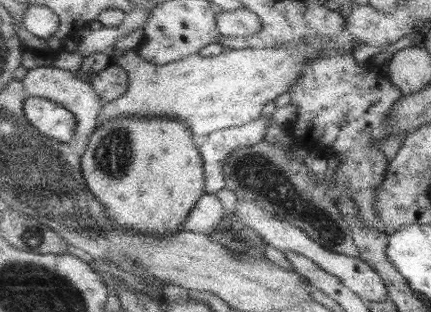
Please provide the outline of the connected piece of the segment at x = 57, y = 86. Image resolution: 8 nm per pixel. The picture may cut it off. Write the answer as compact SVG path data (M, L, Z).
M43 66L29 71L25 77L25 89L29 96L49 98L61 105L64 105L69 111L72 111L77 119L76 135L68 142L73 149L82 155L89 145L90 135L96 130L97 122L103 109L102 100L98 96L96 89L88 81L79 78L76 71L68 71L54 66Z

